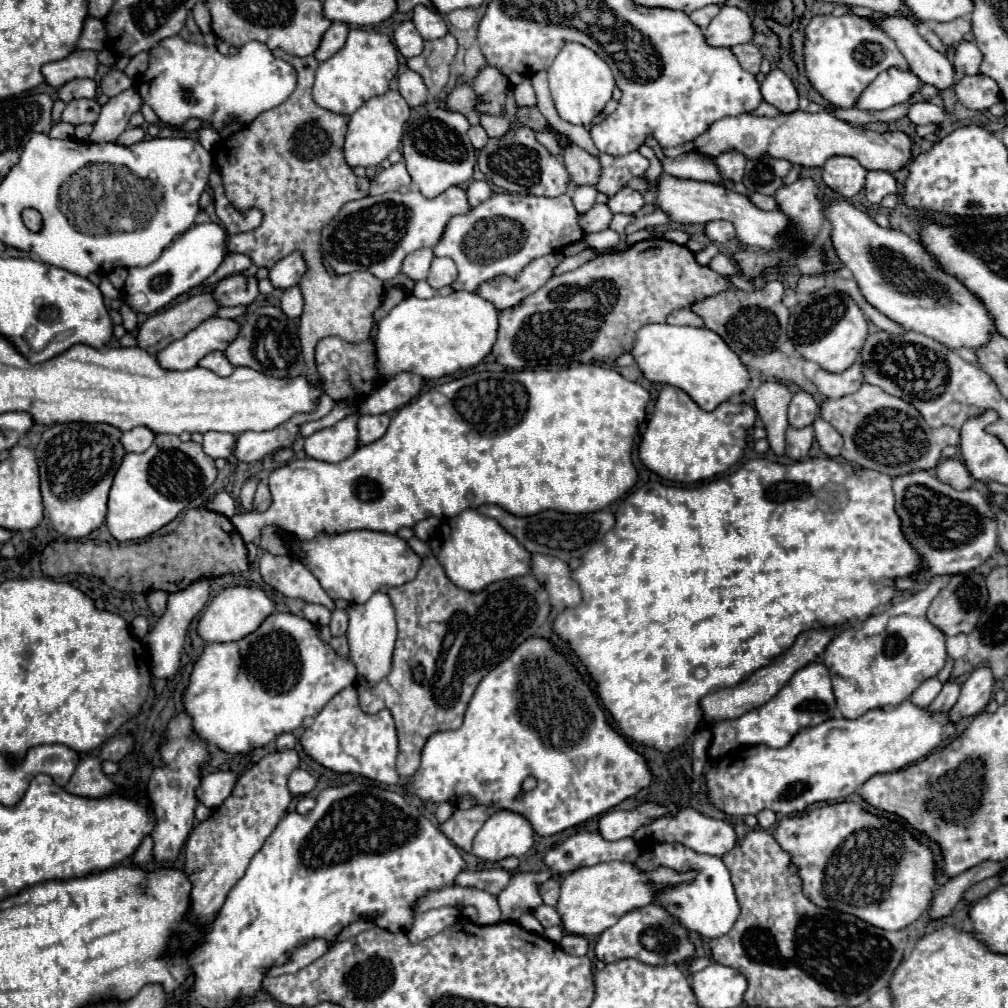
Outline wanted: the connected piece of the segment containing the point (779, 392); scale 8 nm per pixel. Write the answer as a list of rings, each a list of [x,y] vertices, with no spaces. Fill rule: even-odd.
[[[764,382],[754,394],[758,416],[764,422],[764,428],[768,432],[768,442],[776,456],[784,456],[786,452],[784,434],[788,428],[786,412],[790,400],[792,400],[790,390],[778,382]]]

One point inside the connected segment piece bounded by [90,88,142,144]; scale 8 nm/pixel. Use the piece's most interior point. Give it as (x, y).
(114, 117)

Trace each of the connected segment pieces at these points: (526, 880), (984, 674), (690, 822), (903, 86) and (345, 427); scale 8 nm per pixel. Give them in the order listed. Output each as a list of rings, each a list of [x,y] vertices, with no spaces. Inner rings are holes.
[[[514,872],[510,884],[498,894],[502,920],[518,922],[518,918],[536,908],[536,886],[552,878],[550,872]]]
[[[990,666],[976,668],[964,680],[960,698],[958,698],[956,706],[950,710],[950,720],[954,724],[958,724],[966,716],[976,716],[976,714],[984,712],[986,704],[990,702],[990,698],[994,694],[994,688],[996,688],[996,682],[994,682]]]
[[[684,808],[676,816],[658,818],[652,824],[642,826],[632,838],[642,840],[646,836],[652,836],[652,838],[656,838],[660,842],[680,842],[680,844],[692,848],[694,852],[710,854],[710,856],[724,856],[736,844],[736,832],[734,832],[734,828],[730,824],[726,824],[724,820],[716,820],[716,818],[708,818],[704,814],[698,814],[694,808]]]
[[[890,68],[878,74],[878,78],[868,86],[868,90],[860,94],[854,108],[886,110],[890,106],[906,102],[918,90],[918,86],[920,86],[920,80],[910,70],[902,72],[902,70]]]
[[[358,414],[346,416],[332,428],[324,428],[314,432],[304,442],[304,452],[308,458],[316,458],[322,462],[340,462],[354,454],[358,446],[358,430],[356,430]]]

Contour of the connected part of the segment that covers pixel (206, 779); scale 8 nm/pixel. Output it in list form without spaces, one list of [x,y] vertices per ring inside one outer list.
[[[212,772],[200,778],[200,786],[196,788],[196,798],[208,806],[210,810],[220,806],[232,792],[238,776],[234,772]]]

